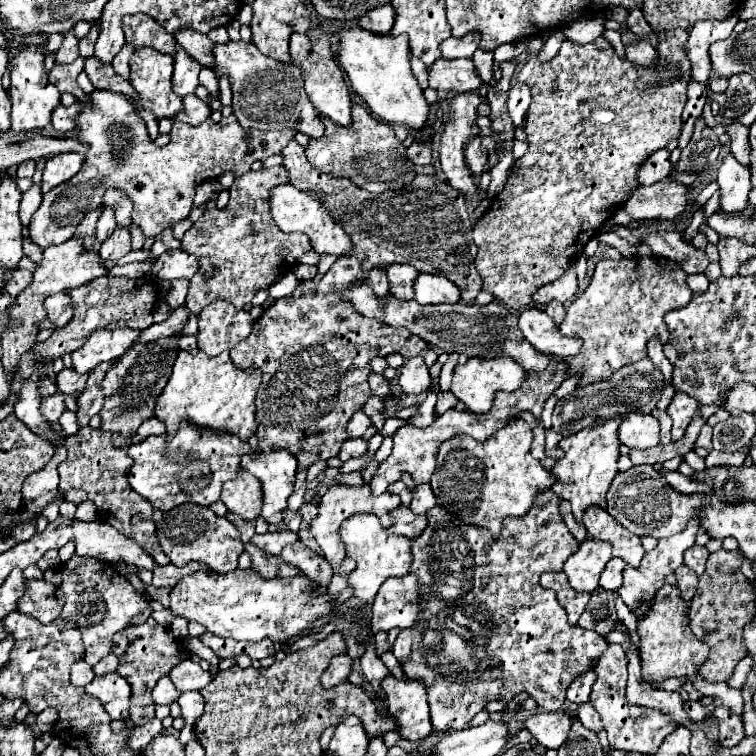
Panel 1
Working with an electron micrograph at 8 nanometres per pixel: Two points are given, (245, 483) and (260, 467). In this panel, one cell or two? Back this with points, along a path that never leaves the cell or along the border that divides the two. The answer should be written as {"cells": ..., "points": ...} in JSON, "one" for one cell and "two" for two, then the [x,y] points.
{"cells":"two","points":[[241,469],[246,469],[248,472],[251,472],[262,483],[263,504],[261,515]]}

